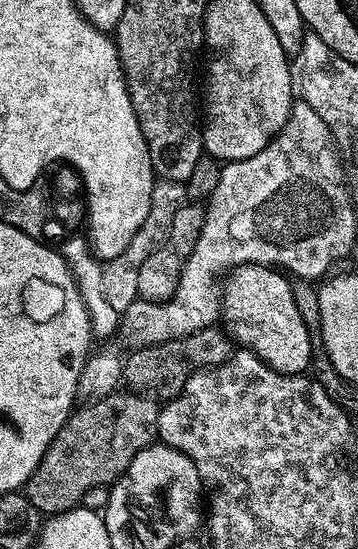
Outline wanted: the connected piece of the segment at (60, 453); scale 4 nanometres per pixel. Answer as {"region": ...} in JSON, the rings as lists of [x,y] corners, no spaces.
{"region":[[[145,392],[125,393],[129,394],[108,394],[98,402],[78,405],[63,424],[63,428],[59,428],[47,452],[43,452],[43,460],[39,460],[35,472],[23,487],[23,493],[29,503],[43,516],[63,514],[82,505],[82,498],[89,490],[108,487],[116,482],[129,467],[131,460],[135,460],[135,456],[143,452],[143,448],[154,445],[157,438],[158,403]]]}

